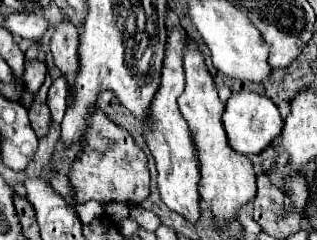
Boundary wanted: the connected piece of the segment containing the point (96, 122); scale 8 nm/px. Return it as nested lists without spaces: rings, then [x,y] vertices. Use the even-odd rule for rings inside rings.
[[[94,109],[90,117],[90,129],[82,141],[82,155],[72,163],[70,183],[76,191],[76,201],[86,203],[90,199],[106,205],[112,201],[120,201],[126,205],[138,205],[150,193],[150,173],[146,155],[136,147],[128,131],[114,125],[110,119],[104,117],[102,111]]]

